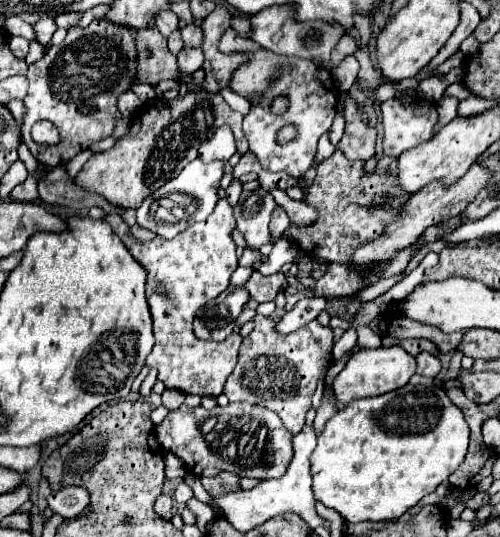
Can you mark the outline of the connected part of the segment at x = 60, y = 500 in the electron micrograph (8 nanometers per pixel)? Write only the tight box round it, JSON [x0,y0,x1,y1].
[48,486,89,518]

